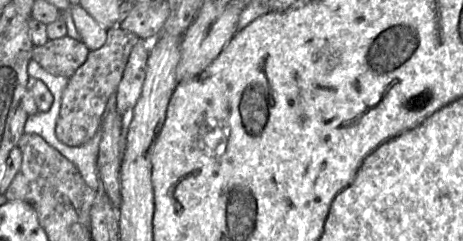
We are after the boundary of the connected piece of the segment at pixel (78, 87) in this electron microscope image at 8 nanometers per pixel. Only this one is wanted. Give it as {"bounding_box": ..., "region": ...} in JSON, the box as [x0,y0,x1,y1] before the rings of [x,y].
{"bounding_box":[55,25,139,146],"region":[[[118,25],[109,28],[105,44],[97,50],[90,51],[85,63],[69,78],[62,94],[55,127],[56,136],[62,143],[68,146],[84,145],[95,136],[100,125],[103,126],[103,114],[107,103],[117,92],[131,51],[139,40],[137,34],[123,30]]]}

